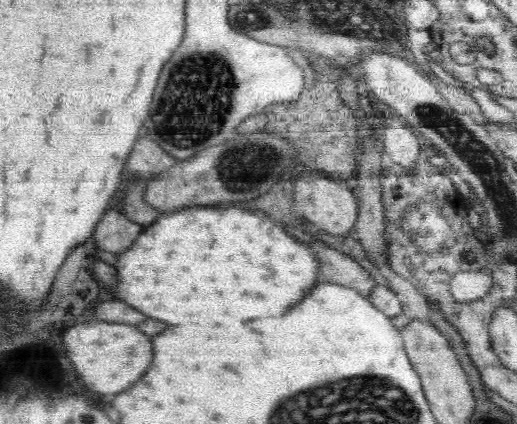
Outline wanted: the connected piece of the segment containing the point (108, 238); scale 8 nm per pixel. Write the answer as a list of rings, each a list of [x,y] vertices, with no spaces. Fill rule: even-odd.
[[[111,210],[107,211],[97,223],[93,238],[100,250],[119,254],[134,243],[142,228],[130,222],[126,215]]]

